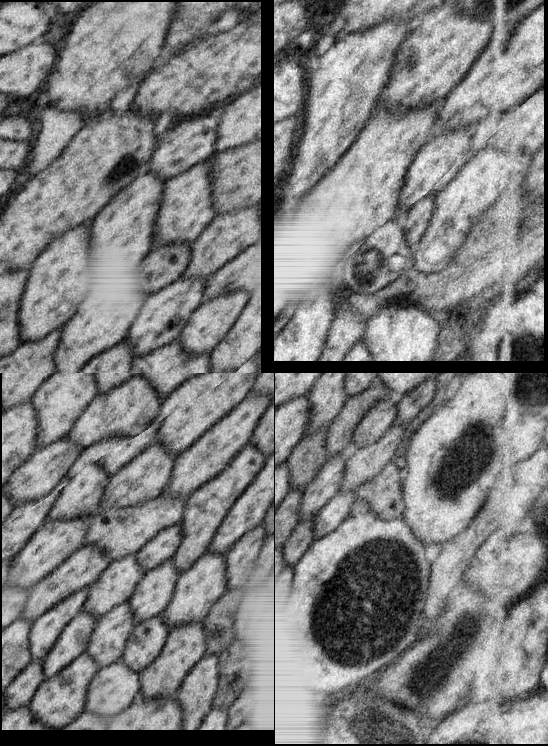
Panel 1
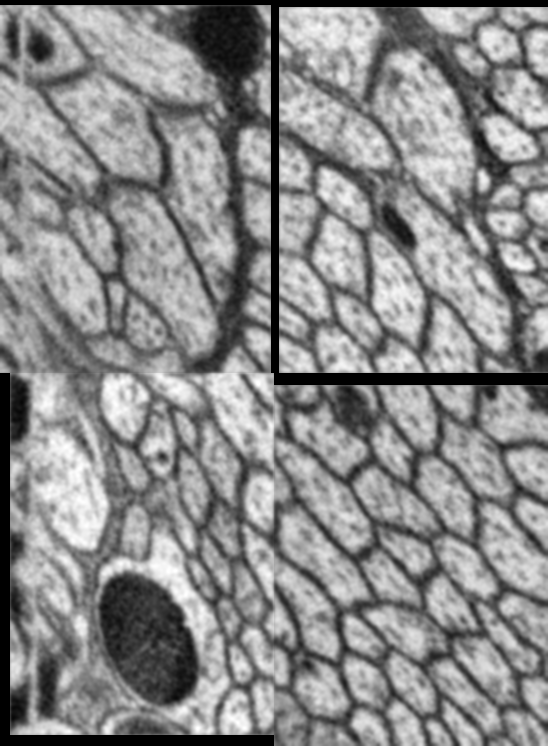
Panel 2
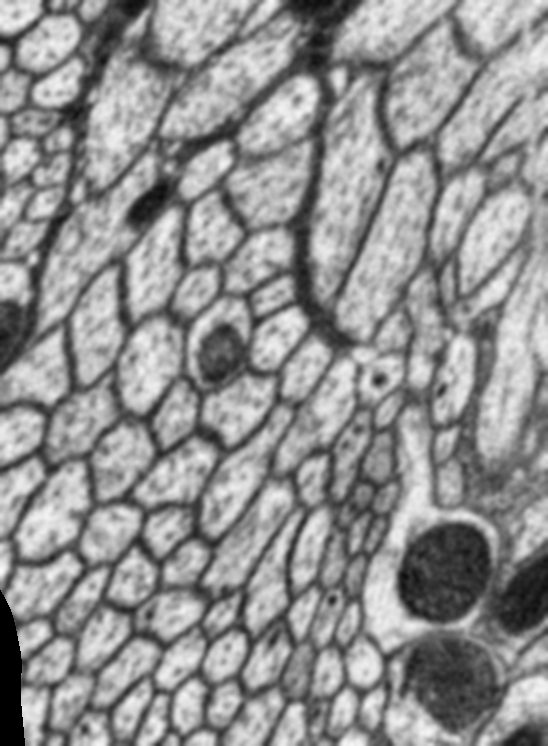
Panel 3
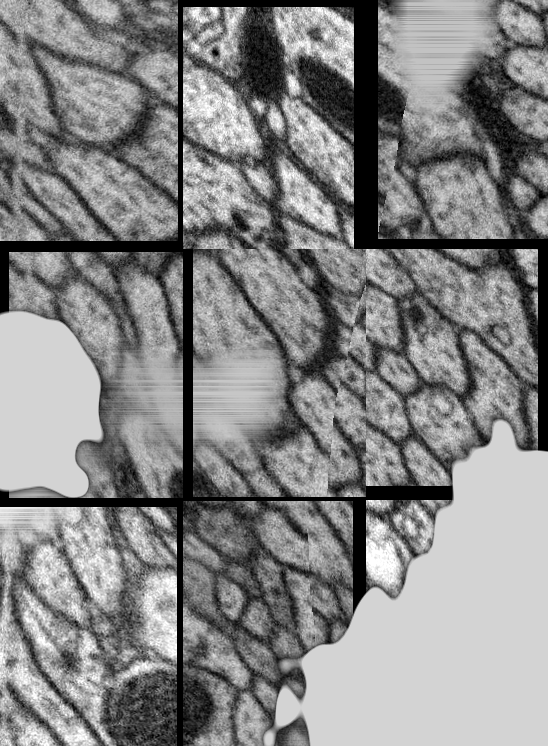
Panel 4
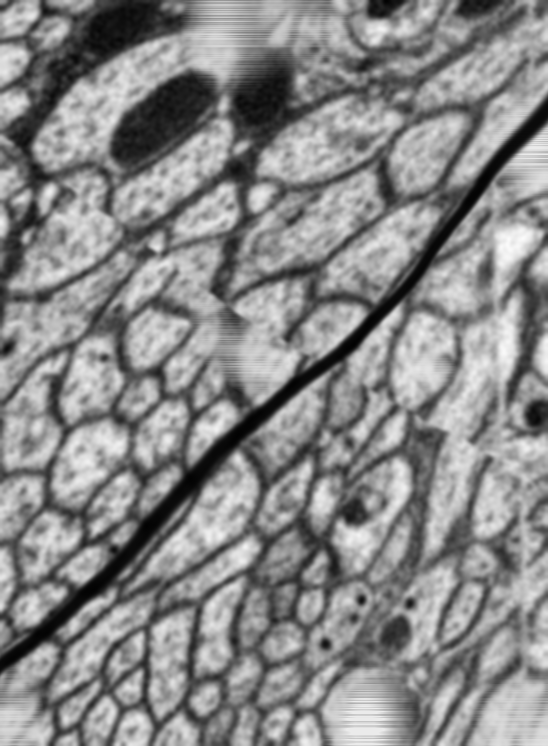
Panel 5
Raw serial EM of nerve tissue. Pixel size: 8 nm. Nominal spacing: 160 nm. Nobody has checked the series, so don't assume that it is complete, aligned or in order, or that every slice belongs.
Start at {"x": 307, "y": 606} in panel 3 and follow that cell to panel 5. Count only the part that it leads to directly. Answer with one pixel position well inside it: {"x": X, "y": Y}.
{"x": 204, "y": 698}

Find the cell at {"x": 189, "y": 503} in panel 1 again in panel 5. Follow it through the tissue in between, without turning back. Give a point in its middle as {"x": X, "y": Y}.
{"x": 167, "y": 665}

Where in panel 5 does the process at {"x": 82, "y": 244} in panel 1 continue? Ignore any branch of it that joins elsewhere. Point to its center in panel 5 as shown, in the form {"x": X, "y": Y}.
{"x": 30, "y": 435}

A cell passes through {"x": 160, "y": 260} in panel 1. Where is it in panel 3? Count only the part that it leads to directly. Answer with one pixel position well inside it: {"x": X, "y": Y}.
{"x": 199, "y": 288}

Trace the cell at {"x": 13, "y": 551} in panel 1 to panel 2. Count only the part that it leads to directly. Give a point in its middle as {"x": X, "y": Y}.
{"x": 524, "y": 658}

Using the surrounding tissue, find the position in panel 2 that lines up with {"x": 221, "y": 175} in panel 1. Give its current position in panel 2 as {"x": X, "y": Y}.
{"x": 290, "y": 203}

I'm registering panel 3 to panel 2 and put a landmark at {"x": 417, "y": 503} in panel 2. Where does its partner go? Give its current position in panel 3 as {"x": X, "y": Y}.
{"x": 163, "y": 452}

